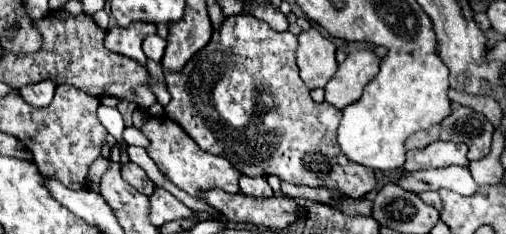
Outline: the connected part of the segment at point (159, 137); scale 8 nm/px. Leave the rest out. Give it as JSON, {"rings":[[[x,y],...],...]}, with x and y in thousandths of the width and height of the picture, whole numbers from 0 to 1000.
{"rings":[[[294,496],[287,513],[279,564],[298,598],[291,658],[306,684],[314,726],[370,829],[389,838],[389,821],[397,821],[405,803],[437,803],[445,821],[472,821],[468,778],[476,761],[476,735],[468,735],[468,718],[460,718],[460,701],[453,701],[453,684],[445,684],[437,667],[421,667],[421,658],[389,632],[389,615],[362,564],[362,547],[354,547],[354,530],[338,521],[330,496],[314,496],[314,504]]]}

